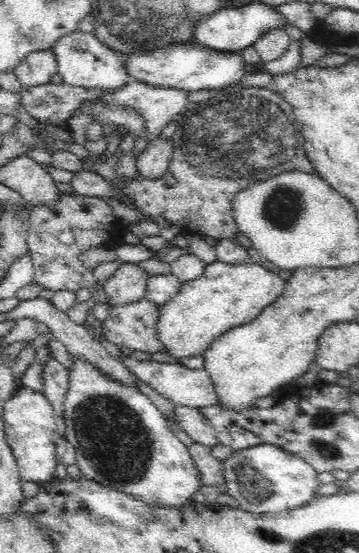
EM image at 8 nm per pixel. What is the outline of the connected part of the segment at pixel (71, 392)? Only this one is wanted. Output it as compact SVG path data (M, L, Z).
M69 352L69 356L73 361L73 366L67 370L67 383L69 383L69 390L66 391L65 400L63 402L65 407L64 420L66 422L66 439L74 446L76 454L76 465L80 468L81 472L85 475L85 478L97 478L97 482L107 483L111 485L113 490L127 491L129 495L136 496L139 500L144 500L148 504L160 504L169 508L180 508L188 503L191 498L195 497L196 490L201 488L200 471L196 463L192 461L192 455L189 454L188 448L173 435L169 426L166 425L165 419L157 412L157 407L151 403L149 398L141 393L137 387L125 386L121 384L116 378L112 378L111 374L108 374L102 368L97 367L97 364L93 364L88 360L88 356L81 354L72 354Z

